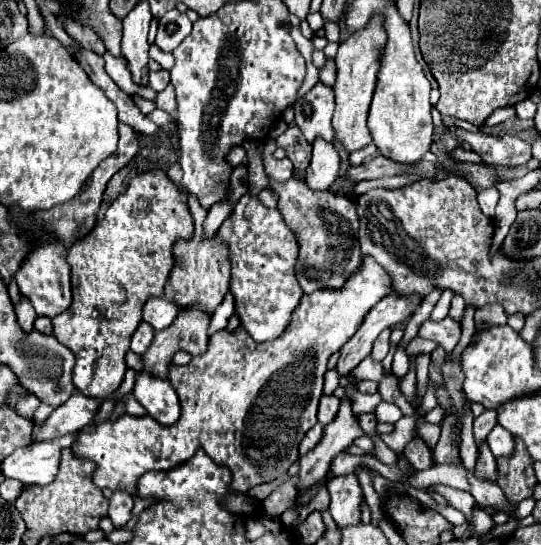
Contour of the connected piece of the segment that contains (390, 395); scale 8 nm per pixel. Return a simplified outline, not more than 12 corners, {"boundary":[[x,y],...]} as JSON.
{"boundary":[[391,343],[382,361],[386,376],[378,383],[383,401],[397,405],[403,415],[417,416],[392,373],[397,346]]}

